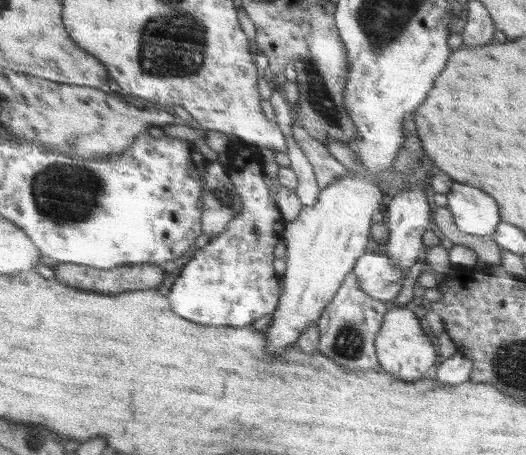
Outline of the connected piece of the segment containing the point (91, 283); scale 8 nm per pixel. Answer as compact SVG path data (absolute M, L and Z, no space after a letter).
M59 263L53 269L56 272L56 279L65 284L112 295L156 290L156 287L162 285L162 281L166 279L162 267L148 264L100 269L82 264Z

